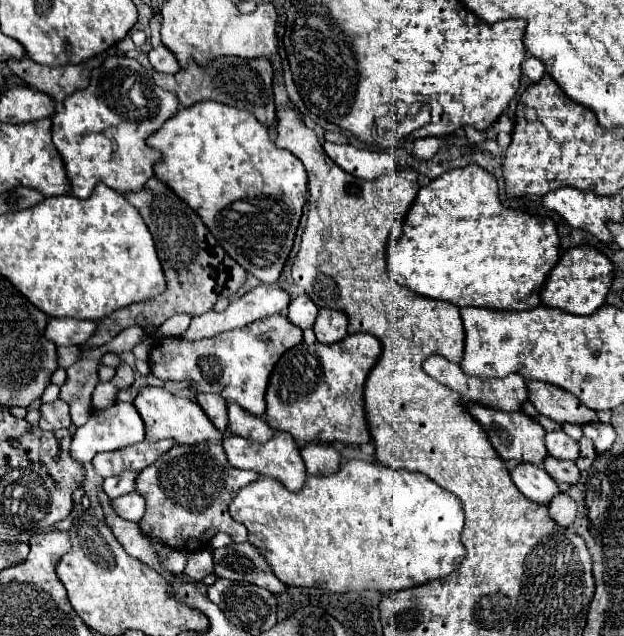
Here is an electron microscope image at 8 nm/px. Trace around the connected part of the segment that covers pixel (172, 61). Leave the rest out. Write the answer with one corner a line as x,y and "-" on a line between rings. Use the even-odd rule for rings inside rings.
164,45
152,47
150,53
148,53
148,59
150,59
152,67
156,71
162,71
162,73
176,73
180,69
174,53
170,53
168,47
164,47

